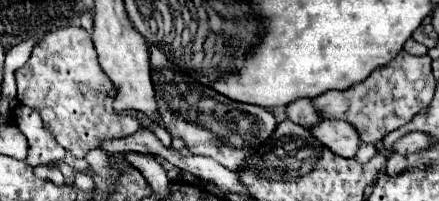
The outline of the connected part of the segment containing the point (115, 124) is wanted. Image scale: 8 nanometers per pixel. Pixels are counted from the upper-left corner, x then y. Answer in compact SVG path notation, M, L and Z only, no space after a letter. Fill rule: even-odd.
M60 27L40 37L28 63L16 71L16 85L18 101L36 109L44 127L74 157L82 159L90 149L100 147L104 139L128 137L142 129L134 115L112 115L104 109L104 99L114 85L100 69L92 37L82 27Z

